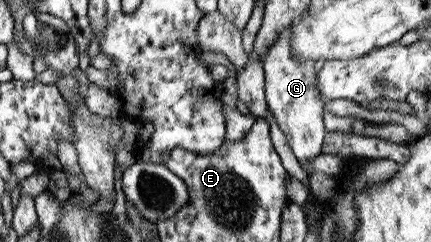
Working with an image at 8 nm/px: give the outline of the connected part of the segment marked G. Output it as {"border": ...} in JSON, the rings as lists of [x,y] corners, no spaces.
{"border":[[[292,24],[277,36],[263,56],[265,98],[279,129],[285,134],[287,145],[291,147],[300,166],[305,166],[322,153],[322,143],[327,133],[323,125],[325,104],[317,88],[317,73],[321,71],[324,61],[299,62],[291,52],[291,35]]]}

